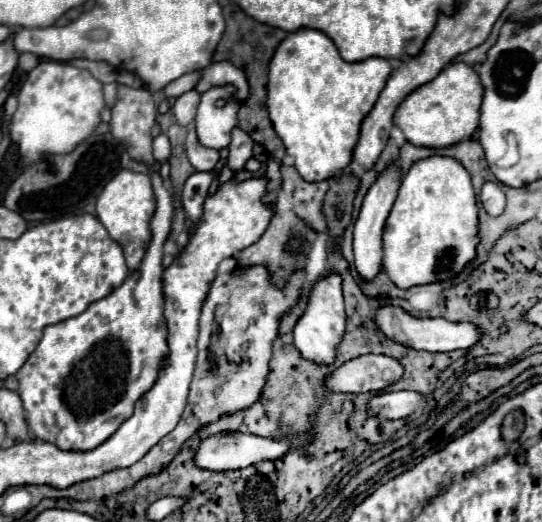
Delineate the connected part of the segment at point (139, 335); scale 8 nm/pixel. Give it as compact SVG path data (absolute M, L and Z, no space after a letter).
M152 171L150 173L150 181L152 181L152 187L154 187L154 197L156 197L156 211L150 219L150 231L152 231L152 239L150 239L150 245L146 249L146 255L140 263L140 269L130 273L128 279L114 291L110 293L108 297L92 303L82 315L76 315L72 319L66 319L62 323L56 323L56 325L48 325L42 333L42 339L38 343L38 347L34 349L34 353L28 357L28 361L18 369L16 377L18 377L18 395L24 403L24 411L26 411L26 423L30 427L30 431L34 433L36 439L42 439L42 441L48 441L48 443L54 443L56 447L64 449L64 451L90 451L94 447L98 447L100 443L104 443L134 411L134 403L136 399L140 399L140 395L144 395L144 391L148 391L148 387L152 387L152 379L156 379L156 363L160 363L160 355L164 355L164 297L162 297L162 283L160 283L160 275L164 271L162 267L162 247L168 239L168 233L170 233L170 219L172 219L172 195L168 191L168 187L164 185L162 177L158 171Z

